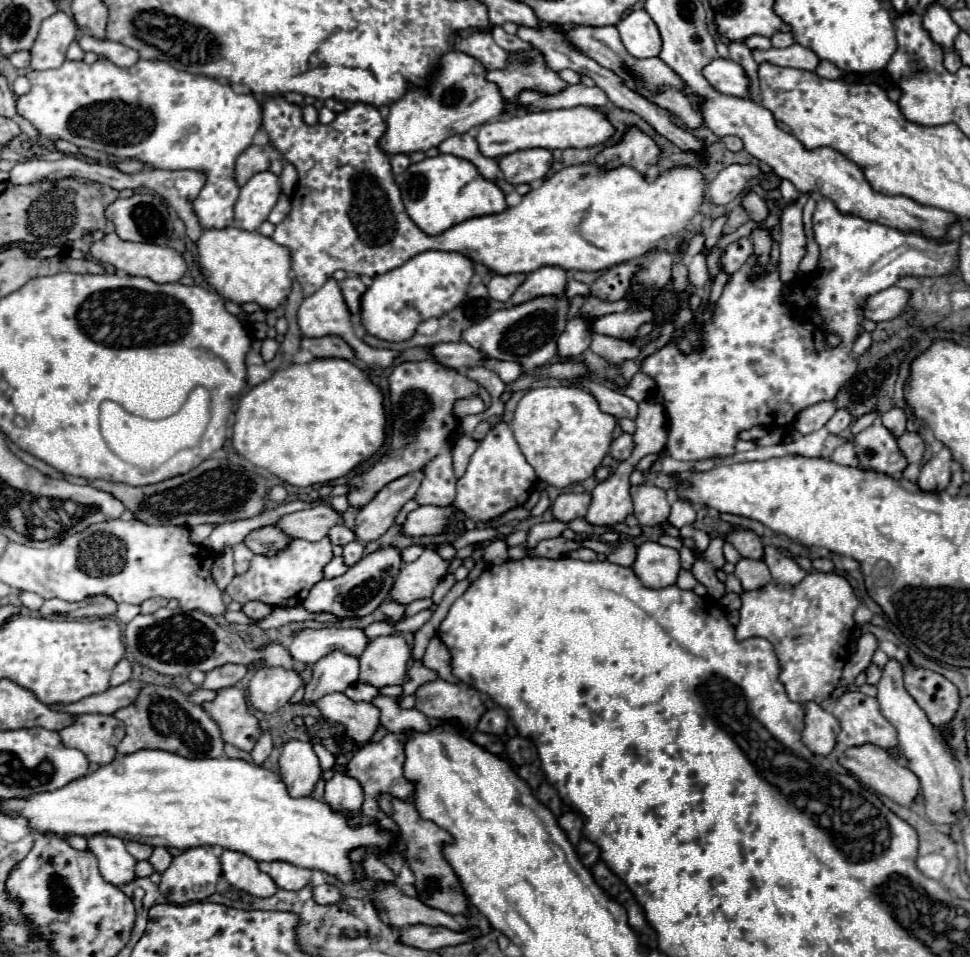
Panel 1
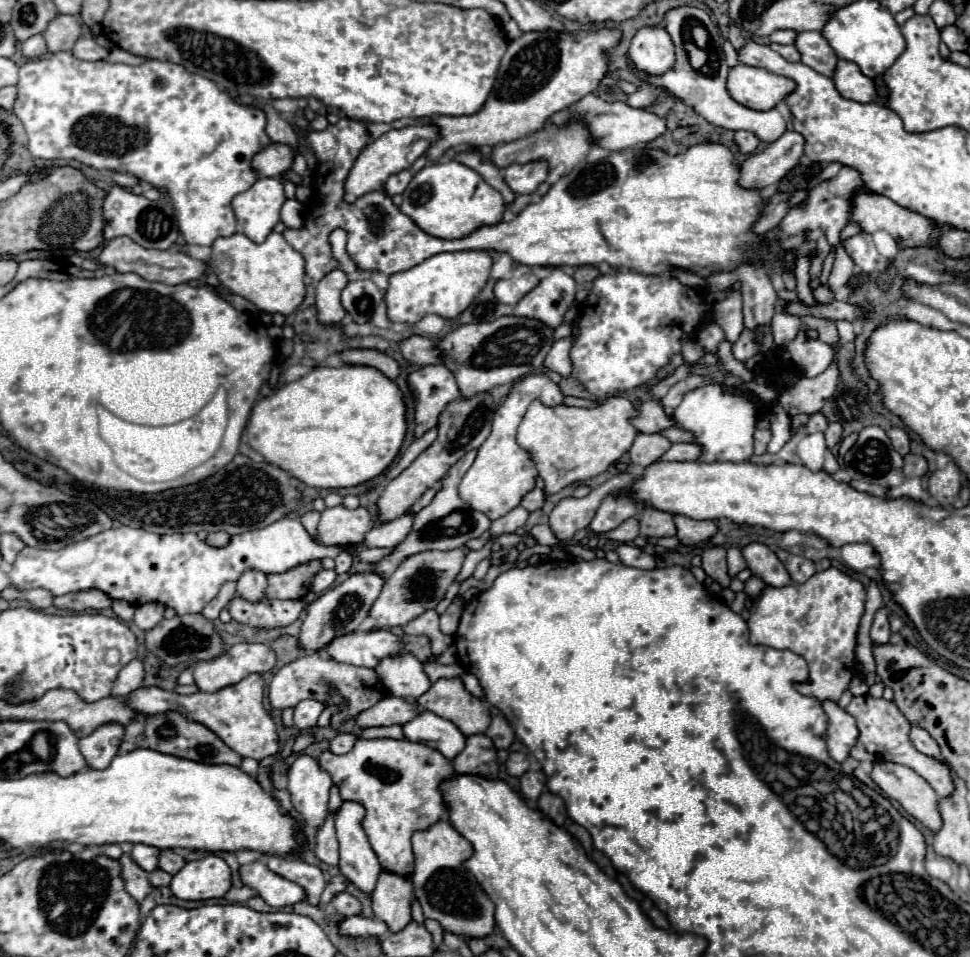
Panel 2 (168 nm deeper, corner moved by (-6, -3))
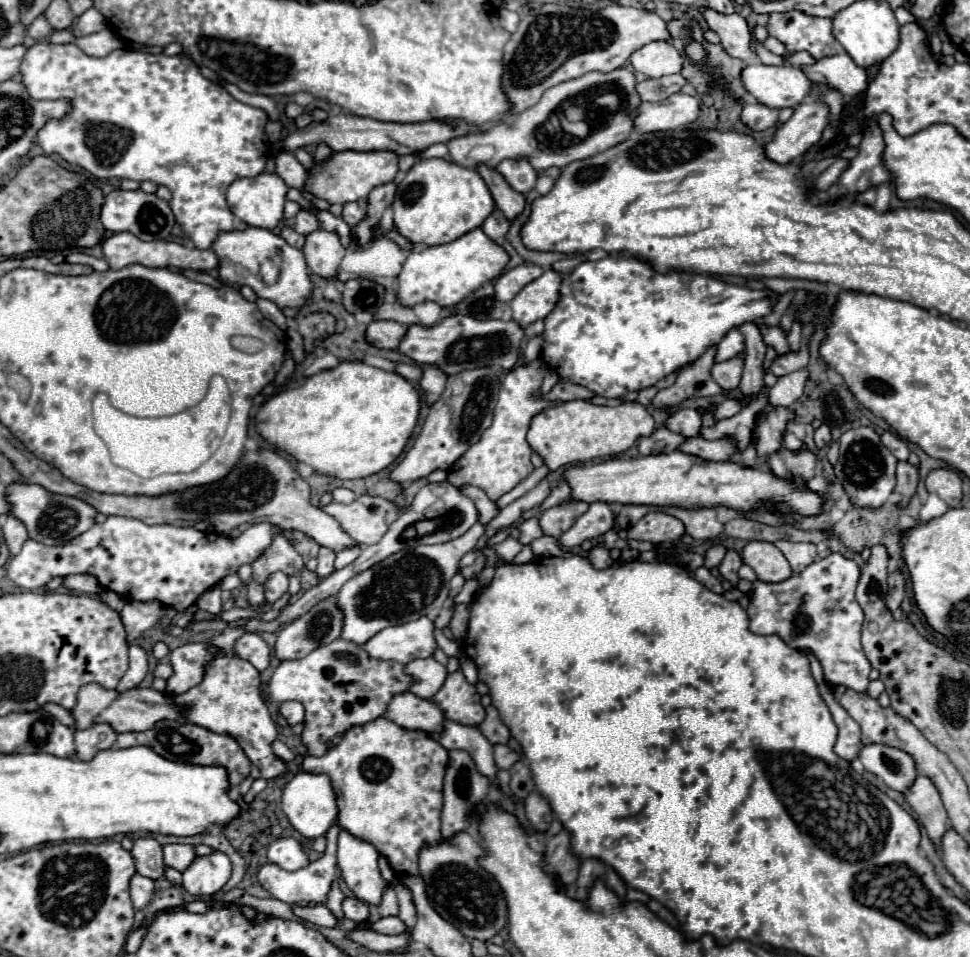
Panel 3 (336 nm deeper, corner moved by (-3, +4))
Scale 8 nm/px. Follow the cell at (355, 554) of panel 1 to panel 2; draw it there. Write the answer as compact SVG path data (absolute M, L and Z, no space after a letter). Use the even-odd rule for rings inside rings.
M339 552L339 554L335 556L335 572L337 572L337 574L345 574L345 572L349 570L351 562L353 562L351 554L347 554L347 552Z

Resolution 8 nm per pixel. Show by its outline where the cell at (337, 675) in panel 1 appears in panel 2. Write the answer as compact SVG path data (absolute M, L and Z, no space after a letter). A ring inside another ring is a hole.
M313 700L299 702L299 704L295 706L295 716L293 716L295 728L299 728L299 730L309 730L309 728L313 728L321 712L323 712L321 702L313 702Z

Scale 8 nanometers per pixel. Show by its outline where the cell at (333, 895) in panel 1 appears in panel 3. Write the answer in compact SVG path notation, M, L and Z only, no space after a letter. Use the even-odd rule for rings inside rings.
M346 897L342 901L342 911L346 919L352 921L366 921L368 919L368 905L356 897Z

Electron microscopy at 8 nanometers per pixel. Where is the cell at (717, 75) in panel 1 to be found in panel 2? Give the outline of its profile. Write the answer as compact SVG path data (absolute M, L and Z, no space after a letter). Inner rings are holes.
M737 64L727 78L733 98L751 110L771 110L795 90L795 82L785 76L771 74L763 68Z

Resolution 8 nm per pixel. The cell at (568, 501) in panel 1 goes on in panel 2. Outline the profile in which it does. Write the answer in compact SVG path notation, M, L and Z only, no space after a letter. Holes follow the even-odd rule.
M619 474L619 476L613 476L611 480L607 480L603 486L595 488L585 498L563 498L553 508L553 512L549 516L549 528L553 530L557 540L559 542L569 542L575 536L575 532L587 528L589 522L593 520L601 500L607 494L627 486L633 478L635 478L633 474Z

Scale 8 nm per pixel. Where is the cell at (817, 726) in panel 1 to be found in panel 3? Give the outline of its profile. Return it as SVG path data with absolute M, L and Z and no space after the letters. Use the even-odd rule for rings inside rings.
M820 689L820 695L822 699L826 701L826 705L830 707L830 713L834 717L834 723L838 725L838 739L836 739L836 745L834 745L834 751L838 757L846 759L846 761L852 761L862 743L860 743L860 727L858 723L844 711L844 707L836 701L836 697L832 695L834 691L822 691Z

